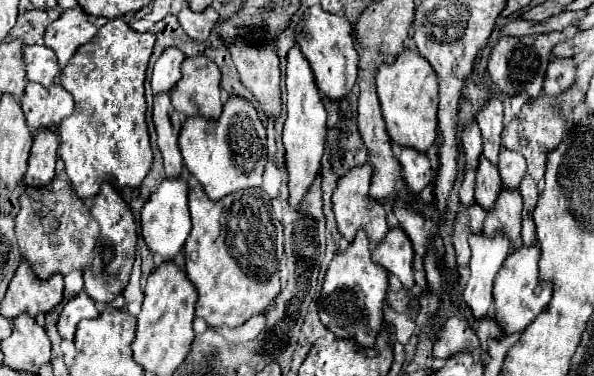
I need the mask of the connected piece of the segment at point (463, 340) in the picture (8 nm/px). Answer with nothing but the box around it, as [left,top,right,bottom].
[434,316,478,358]

